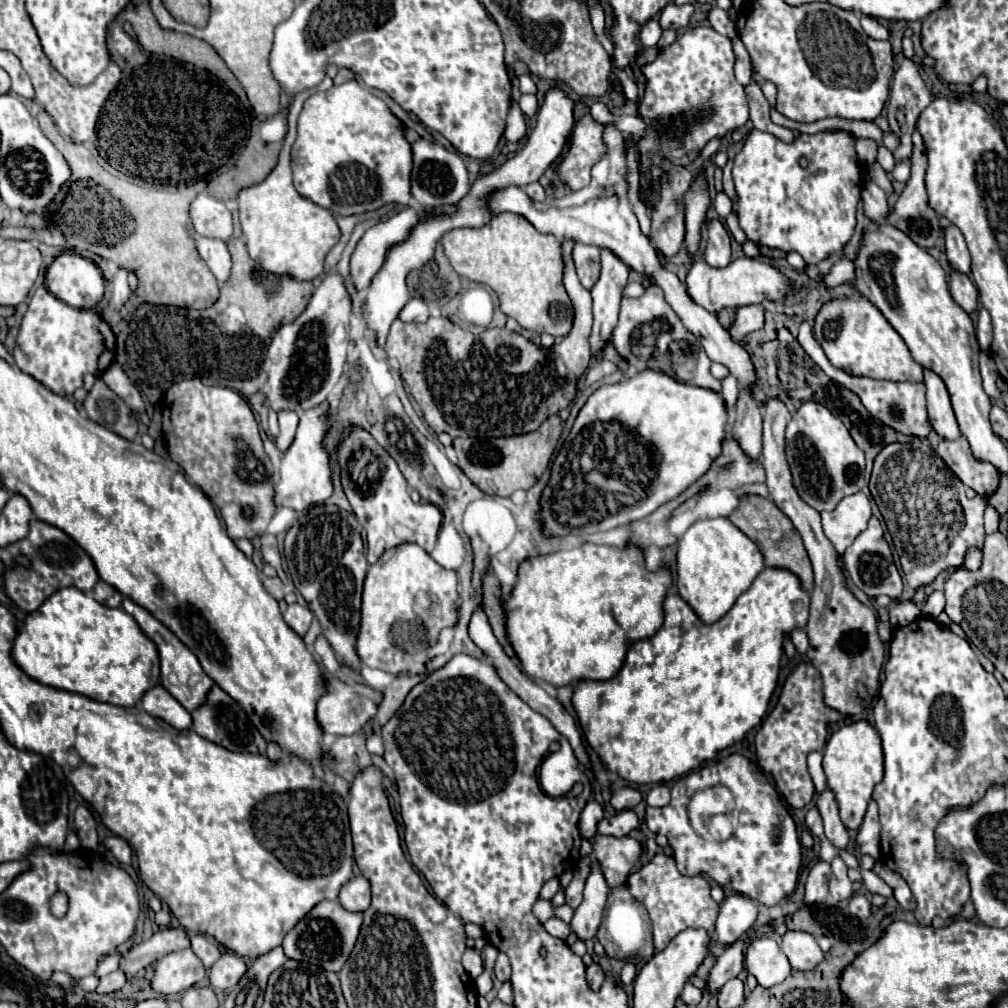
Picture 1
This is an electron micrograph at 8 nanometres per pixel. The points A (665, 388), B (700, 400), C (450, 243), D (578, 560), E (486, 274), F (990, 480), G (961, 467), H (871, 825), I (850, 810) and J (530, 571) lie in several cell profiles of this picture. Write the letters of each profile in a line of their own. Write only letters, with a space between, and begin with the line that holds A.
A B
C E
D J
F G
H
I

